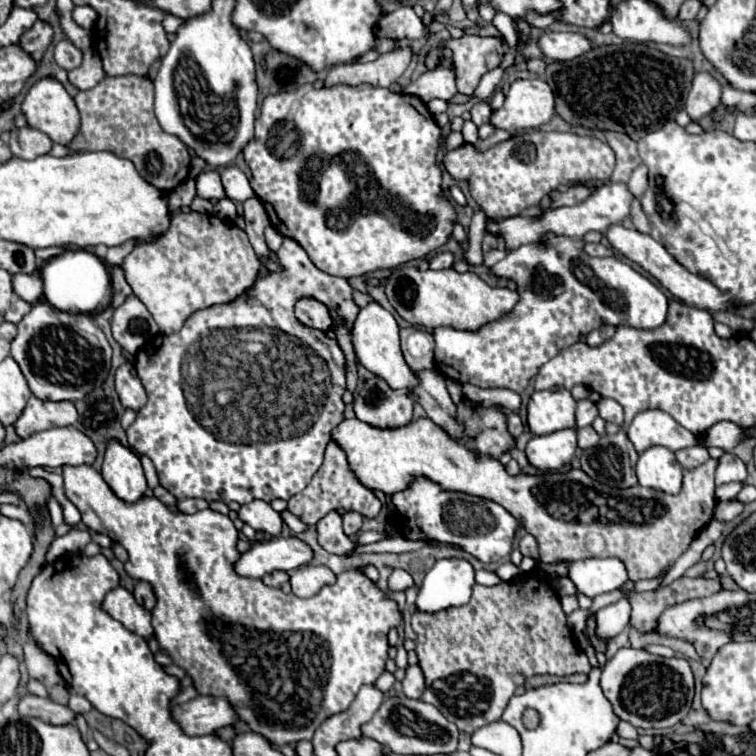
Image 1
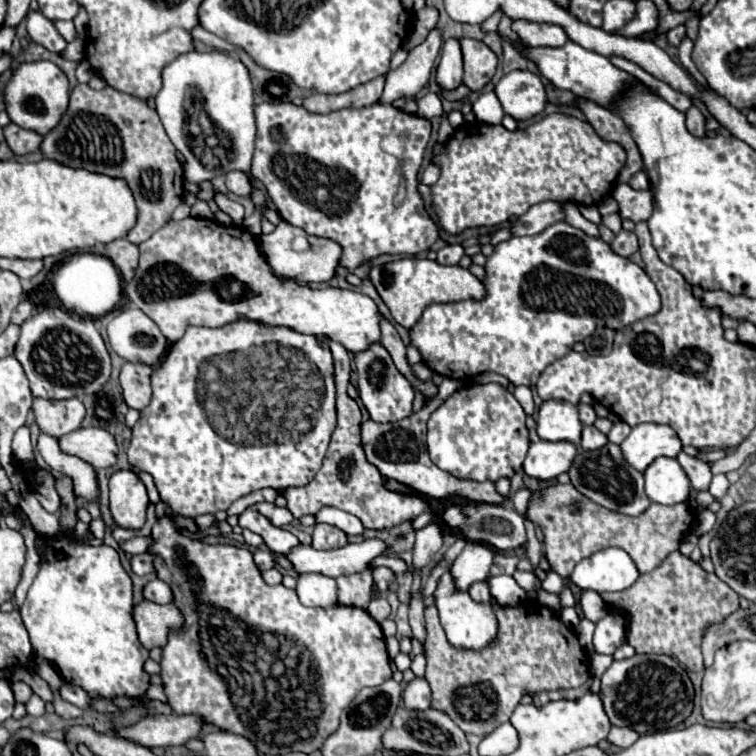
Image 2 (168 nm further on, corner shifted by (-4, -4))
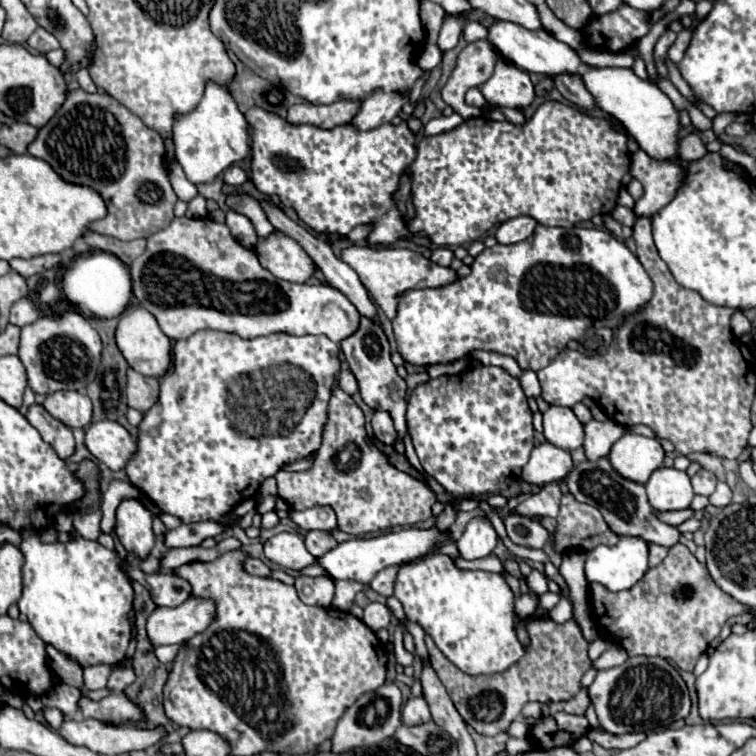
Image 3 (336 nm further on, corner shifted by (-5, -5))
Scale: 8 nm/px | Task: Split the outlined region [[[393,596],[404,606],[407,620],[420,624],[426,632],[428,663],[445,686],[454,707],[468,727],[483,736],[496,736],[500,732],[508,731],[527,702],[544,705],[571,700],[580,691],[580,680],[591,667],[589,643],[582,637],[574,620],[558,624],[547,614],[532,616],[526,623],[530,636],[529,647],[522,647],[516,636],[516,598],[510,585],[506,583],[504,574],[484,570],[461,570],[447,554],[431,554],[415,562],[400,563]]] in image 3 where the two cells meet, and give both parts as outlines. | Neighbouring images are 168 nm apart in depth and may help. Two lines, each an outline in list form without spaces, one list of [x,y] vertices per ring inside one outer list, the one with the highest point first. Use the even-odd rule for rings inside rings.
[[[431,554],[411,563],[400,563],[393,596],[402,603],[409,622],[420,624],[427,637],[435,642],[437,650],[453,666],[472,676],[503,673],[520,661],[525,649],[516,636],[518,618],[514,611],[516,600],[504,574],[484,570],[461,570],[447,554]]]
[[[545,614],[539,617],[532,616],[526,625],[530,643],[524,656],[508,670],[497,674],[465,674],[437,650],[431,637],[425,638],[429,665],[445,686],[448,697],[464,722],[483,736],[496,736],[500,732],[508,731],[512,722],[521,715],[522,707],[527,702],[539,702],[544,705],[571,700],[580,691],[580,680],[591,667],[591,659],[588,656],[589,643],[582,637],[574,620],[558,624]]]

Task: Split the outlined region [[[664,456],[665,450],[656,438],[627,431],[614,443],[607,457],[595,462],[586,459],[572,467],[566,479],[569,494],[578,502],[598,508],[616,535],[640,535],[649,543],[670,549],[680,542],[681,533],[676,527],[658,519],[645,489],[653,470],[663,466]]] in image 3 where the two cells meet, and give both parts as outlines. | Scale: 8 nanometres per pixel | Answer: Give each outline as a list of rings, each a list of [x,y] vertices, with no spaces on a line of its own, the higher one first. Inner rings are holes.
[[[627,431],[614,443],[607,459],[621,478],[645,485],[653,470],[663,466],[664,456],[656,438]]]
[[[607,457],[599,458],[595,462],[586,459],[573,466],[568,473],[566,484],[570,490],[569,494],[572,494],[578,502],[598,508],[616,535],[640,535],[649,543],[665,546],[668,549],[680,542],[681,533],[676,527],[661,522],[655,515],[656,511],[648,501],[645,485],[621,478],[612,469]]]

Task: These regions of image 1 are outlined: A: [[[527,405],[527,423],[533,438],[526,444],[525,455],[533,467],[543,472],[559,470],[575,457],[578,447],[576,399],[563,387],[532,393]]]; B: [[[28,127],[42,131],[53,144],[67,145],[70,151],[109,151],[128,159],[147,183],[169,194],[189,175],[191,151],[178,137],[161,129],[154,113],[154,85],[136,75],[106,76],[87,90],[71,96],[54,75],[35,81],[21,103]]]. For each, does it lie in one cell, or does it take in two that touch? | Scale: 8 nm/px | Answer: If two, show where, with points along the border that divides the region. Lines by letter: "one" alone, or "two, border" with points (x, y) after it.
A: two, border (575, 428), (562, 428), (546, 434), (533, 436)
B: two, border (74, 96), (74, 104), (79, 113), (79, 123), (67, 145)

